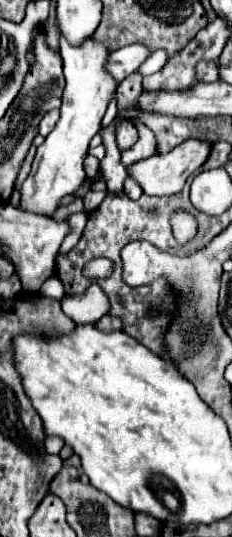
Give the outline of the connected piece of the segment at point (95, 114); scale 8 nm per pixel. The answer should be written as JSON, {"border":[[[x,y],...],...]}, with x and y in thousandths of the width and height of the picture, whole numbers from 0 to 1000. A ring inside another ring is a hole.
{"border":[[[397,69],[362,76],[362,84],[345,88],[310,88],[293,84],[293,76],[259,73],[259,102],[276,114],[276,143],[284,143],[284,166],[259,199],[267,214],[233,244],[164,274],[138,304],[138,322],[95,341],[86,385],[103,393],[224,404],[259,382],[259,371],[276,363],[328,359],[362,345],[371,322],[353,300],[379,285],[379,266],[431,244],[431,225],[457,210],[466,188],[491,181],[509,162],[500,147],[466,140],[448,128],[466,99],[474,99],[466,88],[448,80],[405,76]]]}

